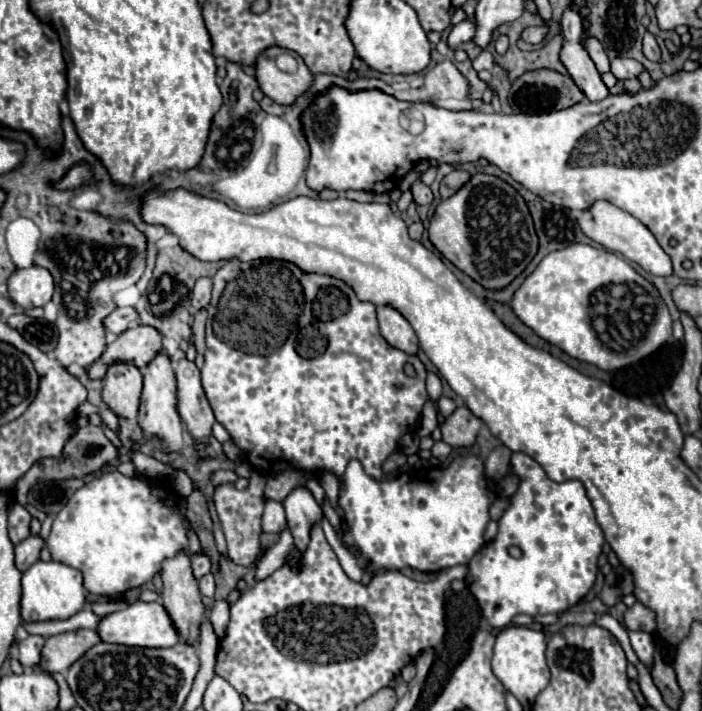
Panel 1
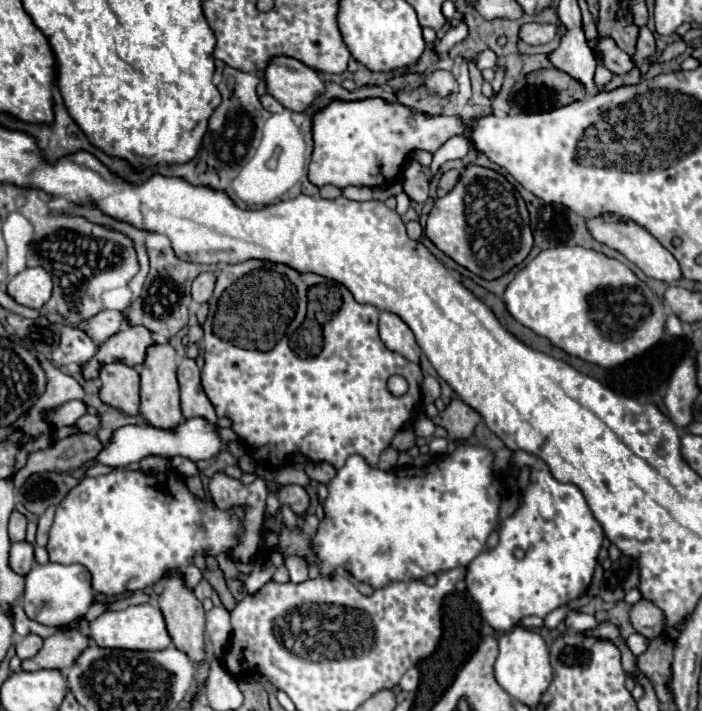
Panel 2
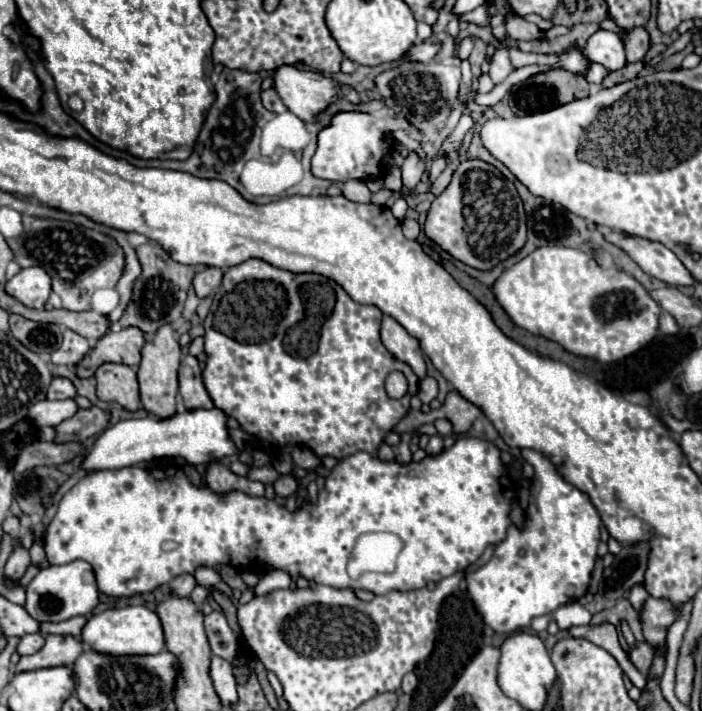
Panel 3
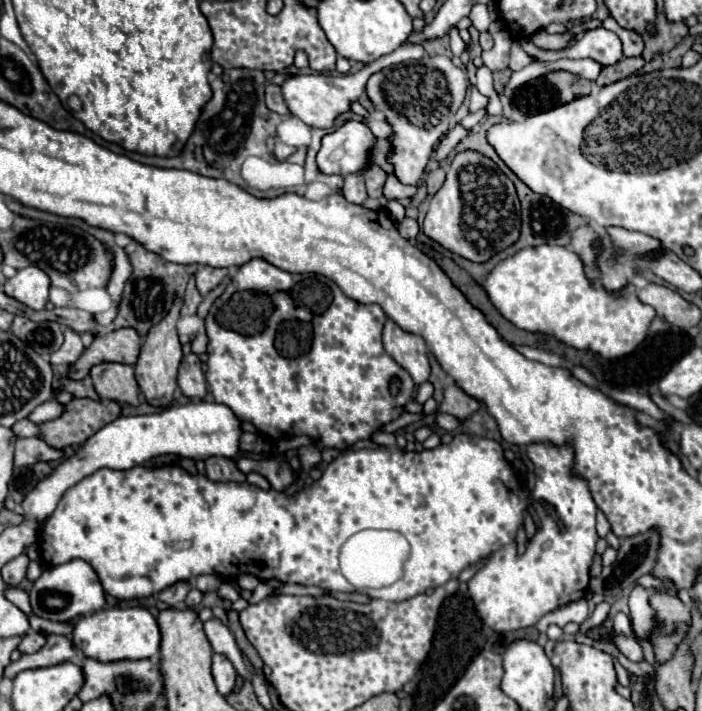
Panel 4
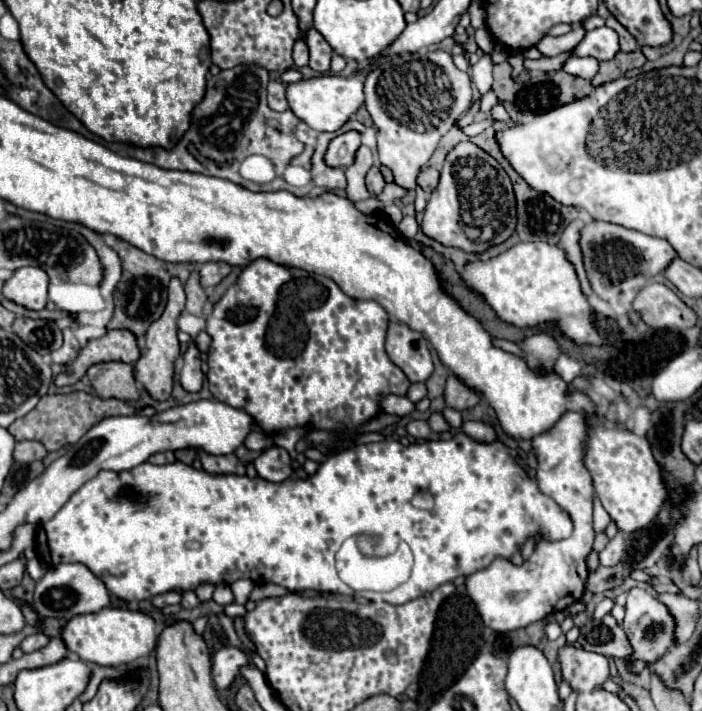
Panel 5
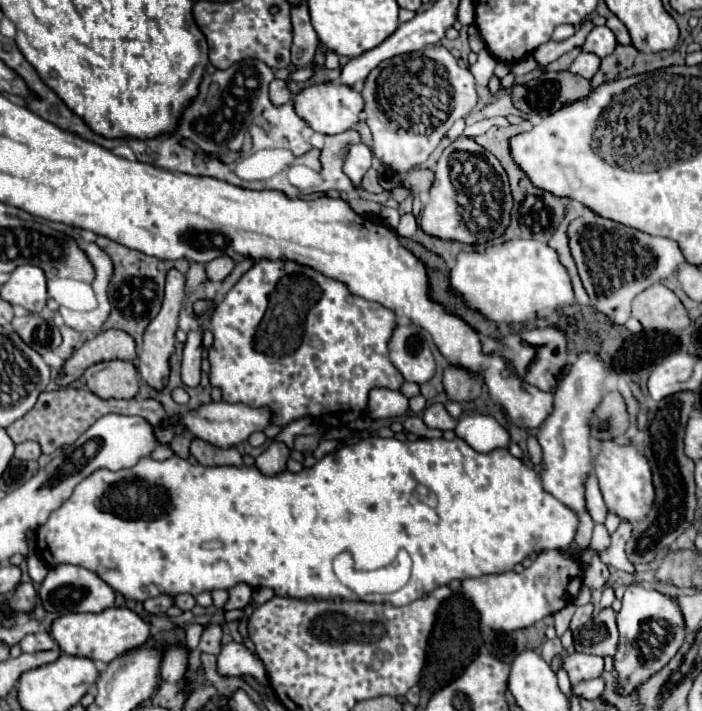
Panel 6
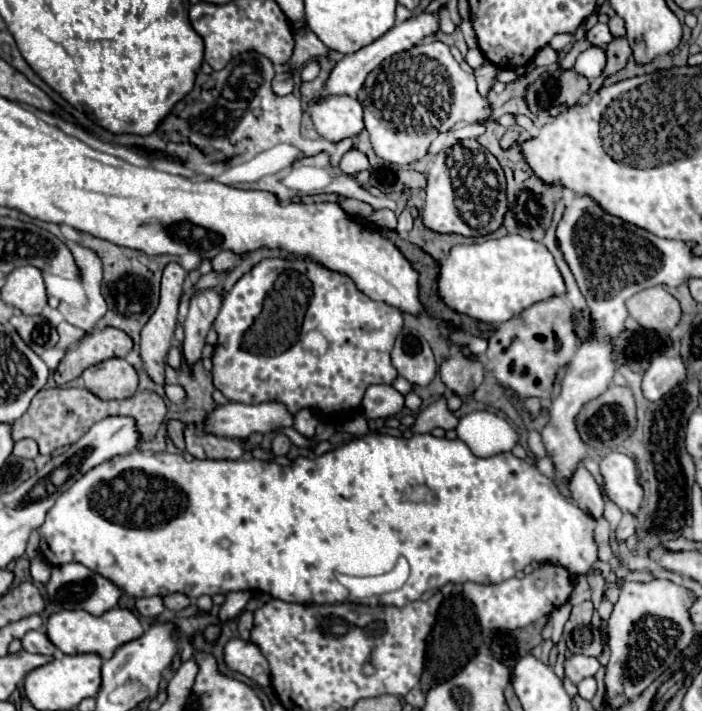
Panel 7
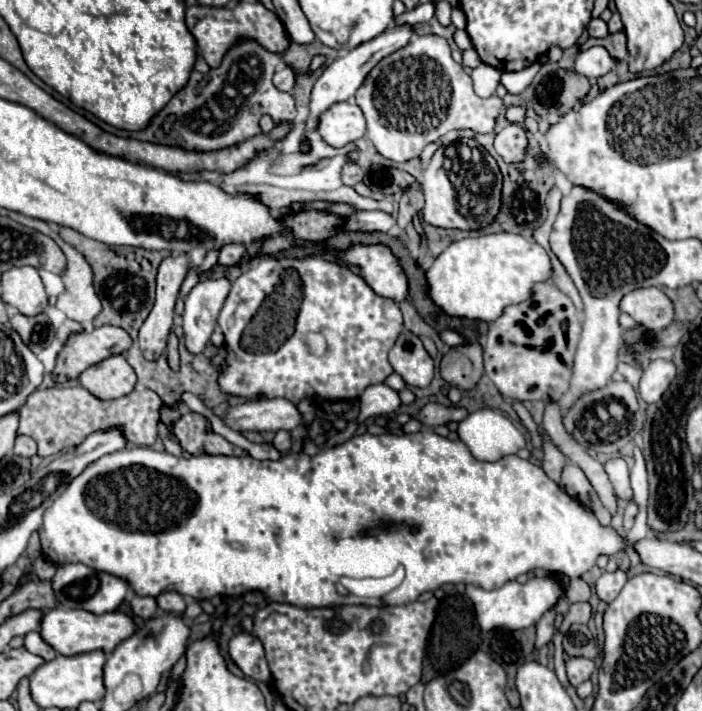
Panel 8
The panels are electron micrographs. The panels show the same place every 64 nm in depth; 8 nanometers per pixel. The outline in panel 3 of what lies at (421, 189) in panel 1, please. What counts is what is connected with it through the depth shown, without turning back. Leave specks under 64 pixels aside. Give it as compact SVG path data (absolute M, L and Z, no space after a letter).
M408 152L408 156L404 158L404 164L402 164L400 172L402 172L404 190L406 190L406 192L408 192L408 190L412 190L412 188L420 182L422 174L426 172L424 158L422 158L420 154L416 154L416 152Z

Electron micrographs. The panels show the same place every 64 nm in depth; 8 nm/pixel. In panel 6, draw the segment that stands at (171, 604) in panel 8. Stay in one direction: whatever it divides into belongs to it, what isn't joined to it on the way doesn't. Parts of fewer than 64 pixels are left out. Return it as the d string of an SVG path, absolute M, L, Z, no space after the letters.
M178 594L178 596L174 596L174 606L178 606L182 612L192 610L196 606L196 600L192 594Z

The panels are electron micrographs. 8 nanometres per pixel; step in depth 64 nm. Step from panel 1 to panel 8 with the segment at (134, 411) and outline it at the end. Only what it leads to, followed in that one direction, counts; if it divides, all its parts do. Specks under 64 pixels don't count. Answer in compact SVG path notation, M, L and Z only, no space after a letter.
M122 354L110 356L80 374L80 384L100 400L126 396L136 386L136 374Z

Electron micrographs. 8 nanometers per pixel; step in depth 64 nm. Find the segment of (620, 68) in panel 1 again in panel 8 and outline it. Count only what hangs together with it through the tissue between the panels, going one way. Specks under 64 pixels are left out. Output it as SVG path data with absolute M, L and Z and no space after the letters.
M592 18L588 24L588 32L592 38L604 38L604 36L608 36L608 26L602 18Z

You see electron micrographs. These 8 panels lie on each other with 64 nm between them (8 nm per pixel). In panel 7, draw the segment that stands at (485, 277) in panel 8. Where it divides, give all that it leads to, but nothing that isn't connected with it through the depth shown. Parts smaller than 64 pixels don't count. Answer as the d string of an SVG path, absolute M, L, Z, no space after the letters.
M506 234L496 240L458 244L448 258L440 262L438 296L444 304L470 318L496 324L504 322L534 302L564 294L564 280L554 264L552 254L544 244L516 234Z

